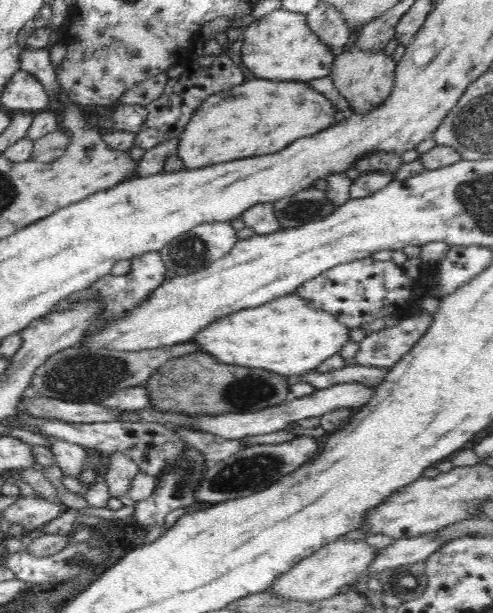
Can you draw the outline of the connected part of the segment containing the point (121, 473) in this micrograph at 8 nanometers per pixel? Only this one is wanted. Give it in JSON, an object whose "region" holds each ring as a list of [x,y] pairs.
{"region":[[[120,452],[110,454],[105,482],[108,484],[111,497],[128,501],[132,479],[138,472],[140,472],[139,465],[127,455]]]}

